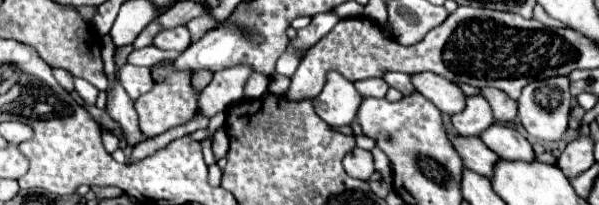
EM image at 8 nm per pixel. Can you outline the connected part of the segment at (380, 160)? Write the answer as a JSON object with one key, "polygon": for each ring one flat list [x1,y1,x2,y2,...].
{"polygon":[[375,147,371,153,373,153,373,159,375,159,375,167,377,167,377,171,381,171,381,175,383,175,381,179,387,181,387,183,391,183,393,175,391,175,391,165,389,165,387,155,385,155,379,147]]}

